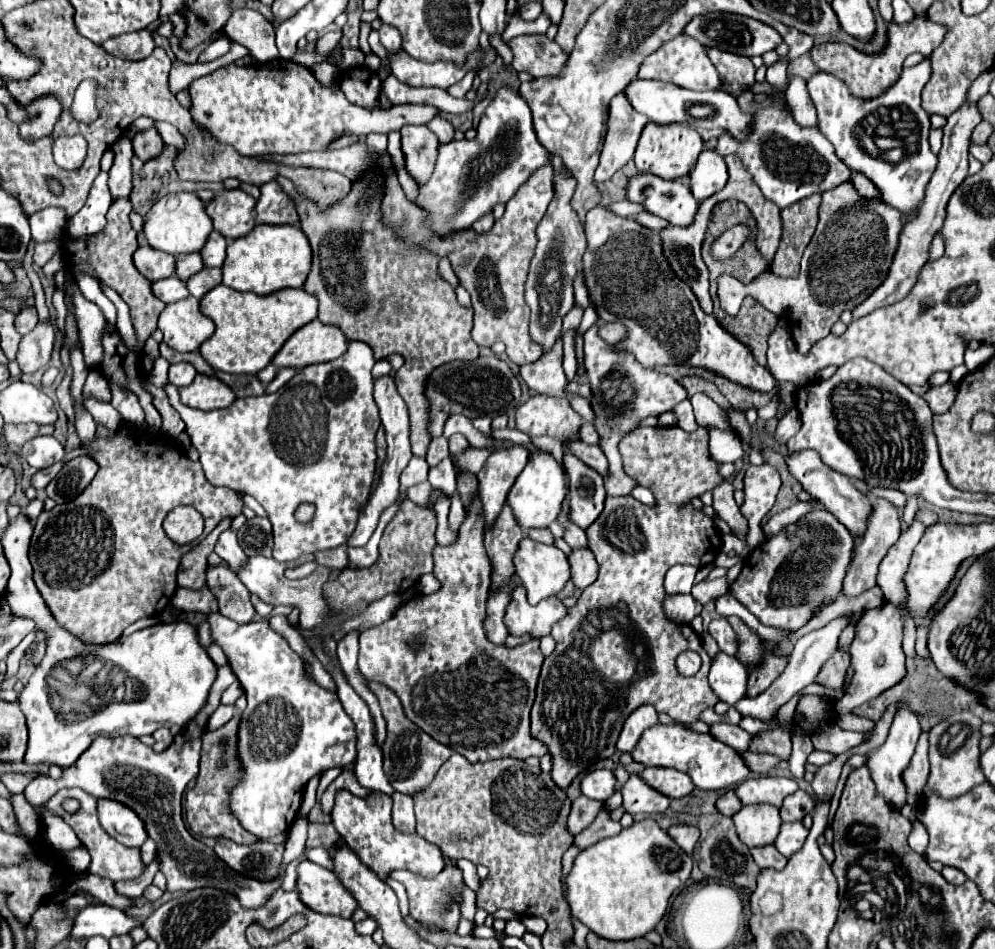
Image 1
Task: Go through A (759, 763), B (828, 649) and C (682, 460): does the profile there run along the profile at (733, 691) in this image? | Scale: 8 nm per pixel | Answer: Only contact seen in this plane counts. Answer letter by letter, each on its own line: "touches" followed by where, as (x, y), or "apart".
A: apart
B: touches (740, 700)
C: touches (709, 682)

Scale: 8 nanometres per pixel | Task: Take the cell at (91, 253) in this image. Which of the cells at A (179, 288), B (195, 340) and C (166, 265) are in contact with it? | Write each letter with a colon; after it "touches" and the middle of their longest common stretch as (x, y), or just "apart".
A: touches (156, 296)
B: touches (159, 316)
C: touches (137, 268)

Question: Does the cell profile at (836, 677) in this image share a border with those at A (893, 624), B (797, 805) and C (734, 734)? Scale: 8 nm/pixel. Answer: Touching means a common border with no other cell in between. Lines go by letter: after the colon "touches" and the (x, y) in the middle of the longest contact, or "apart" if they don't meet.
A: touches (850, 658)
B: apart
C: apart

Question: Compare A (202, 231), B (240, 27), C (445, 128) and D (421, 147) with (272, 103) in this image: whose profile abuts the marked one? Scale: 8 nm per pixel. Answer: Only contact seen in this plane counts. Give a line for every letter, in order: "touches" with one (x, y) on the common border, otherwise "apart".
A: apart
B: touches (265, 62)
C: touches (431, 118)
D: touches (412, 125)

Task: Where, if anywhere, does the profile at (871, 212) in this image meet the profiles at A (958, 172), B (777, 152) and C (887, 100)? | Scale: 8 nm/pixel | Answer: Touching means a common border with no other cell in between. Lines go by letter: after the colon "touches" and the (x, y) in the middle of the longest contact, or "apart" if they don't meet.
A: touches (888, 269)
B: touches (842, 183)
C: touches (892, 206)

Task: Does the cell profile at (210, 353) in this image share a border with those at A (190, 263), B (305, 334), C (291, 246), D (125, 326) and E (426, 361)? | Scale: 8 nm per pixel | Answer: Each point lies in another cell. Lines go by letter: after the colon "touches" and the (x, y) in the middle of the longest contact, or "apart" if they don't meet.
A: apart
B: touches (292, 335)
C: touches (259, 294)
D: apart
E: touches (315, 297)

